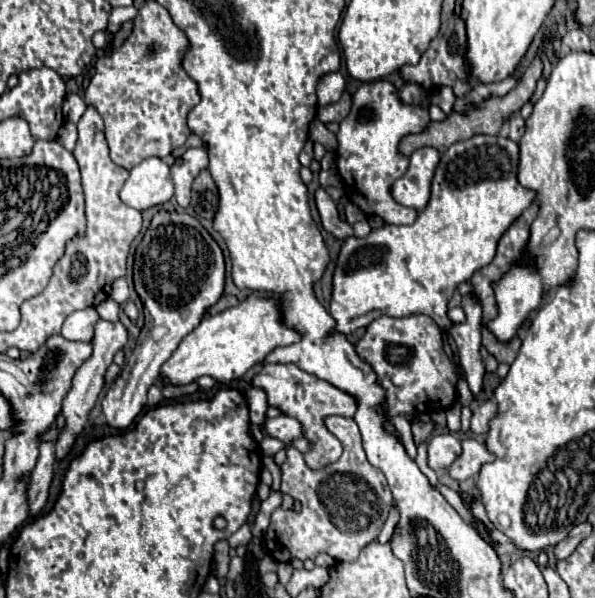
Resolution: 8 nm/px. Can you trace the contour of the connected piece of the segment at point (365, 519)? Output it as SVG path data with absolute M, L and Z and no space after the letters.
M330 416L326 418L326 426L344 446L344 454L338 462L328 464L322 470L310 470L294 446L286 448L286 462L280 466L282 470L282 492L302 502L302 512L292 510L274 510L270 532L274 532L276 542L282 554L272 554L276 560L314 560L316 554L326 552L336 560L356 560L360 550L374 542L388 518L392 506L392 494L388 482L380 470L376 470L364 454L362 438L356 422L352 418Z

